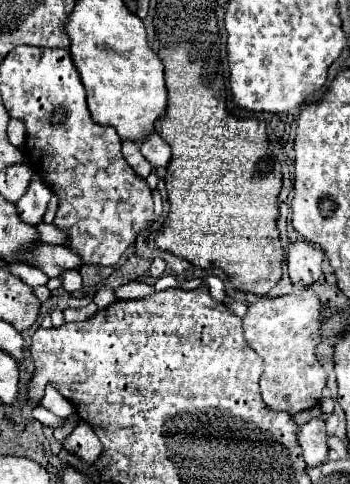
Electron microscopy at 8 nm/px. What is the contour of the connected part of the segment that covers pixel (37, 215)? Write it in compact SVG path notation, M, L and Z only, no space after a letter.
M35 176L29 190L16 203L17 214L25 224L37 226L43 222L43 216L51 198L51 188L45 184L47 182L43 182L43 178Z

